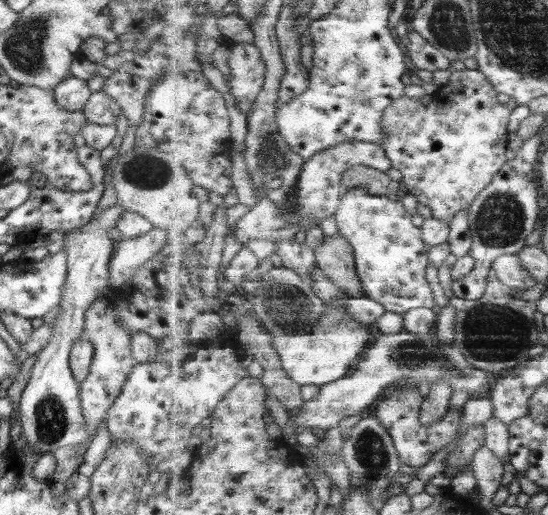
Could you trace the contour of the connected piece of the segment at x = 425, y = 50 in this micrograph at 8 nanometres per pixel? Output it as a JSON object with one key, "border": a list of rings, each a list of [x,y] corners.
{"border":[[[409,28],[407,38],[408,48],[405,49],[415,66],[414,70],[423,69],[435,72],[437,70],[447,70],[451,66],[449,58],[415,30]]]}

